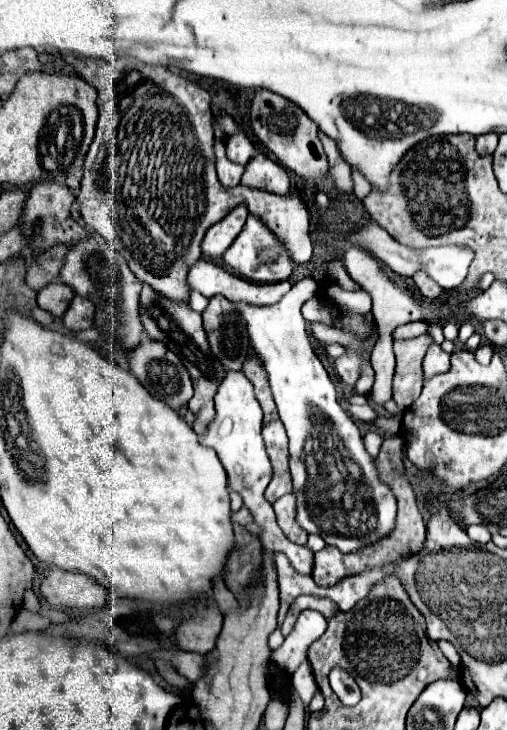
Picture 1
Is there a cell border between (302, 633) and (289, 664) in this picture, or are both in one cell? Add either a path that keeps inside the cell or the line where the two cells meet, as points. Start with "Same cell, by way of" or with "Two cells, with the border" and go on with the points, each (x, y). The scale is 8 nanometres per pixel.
Same cell, by way of (293, 659)

